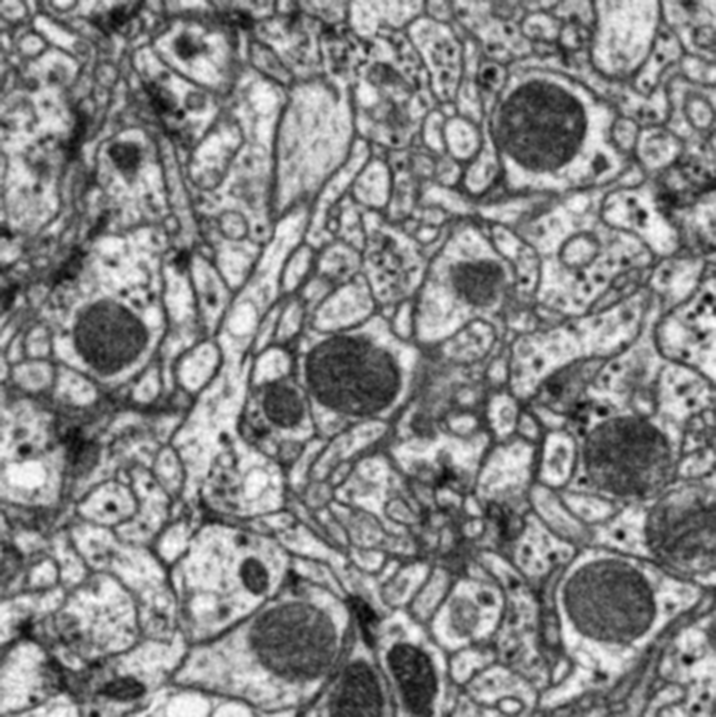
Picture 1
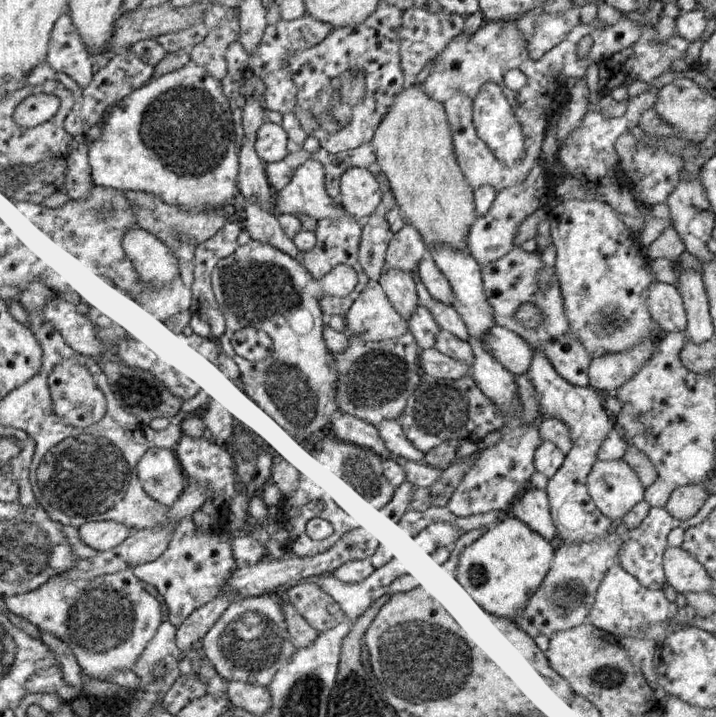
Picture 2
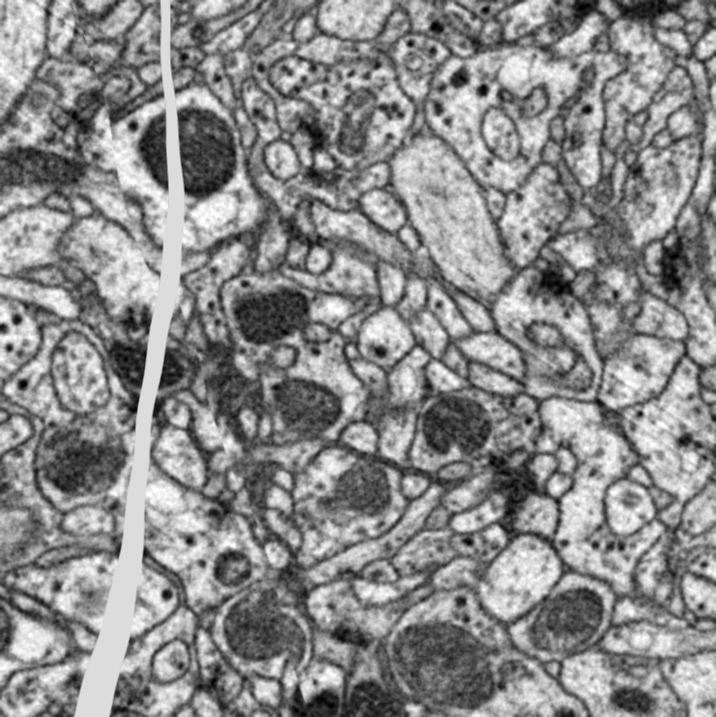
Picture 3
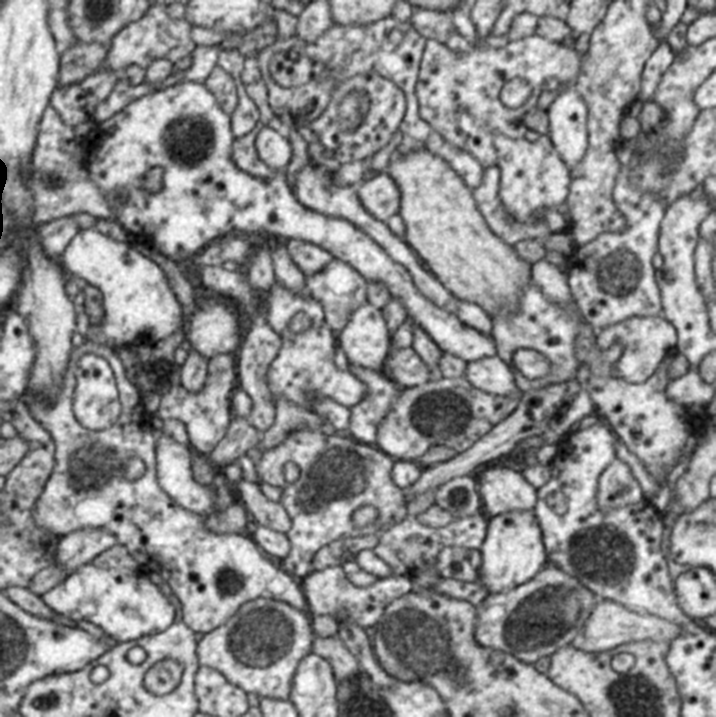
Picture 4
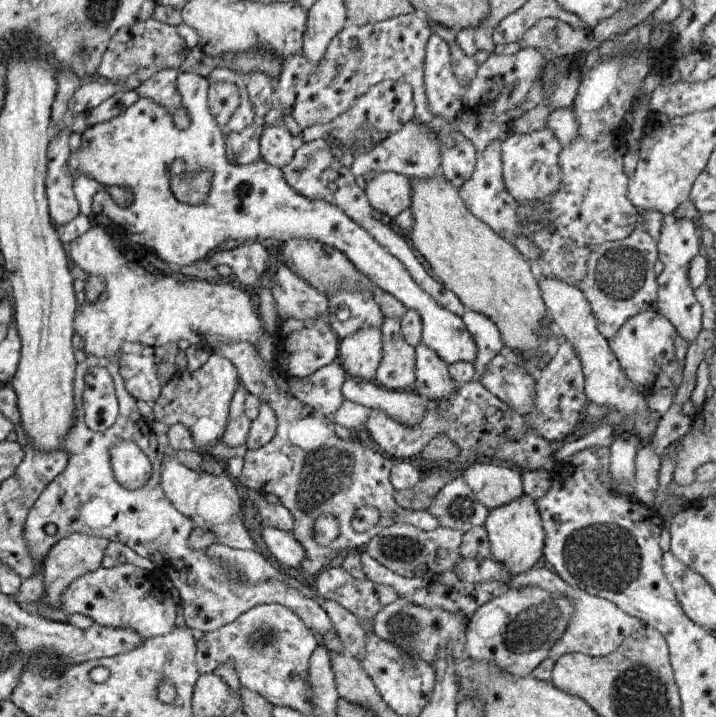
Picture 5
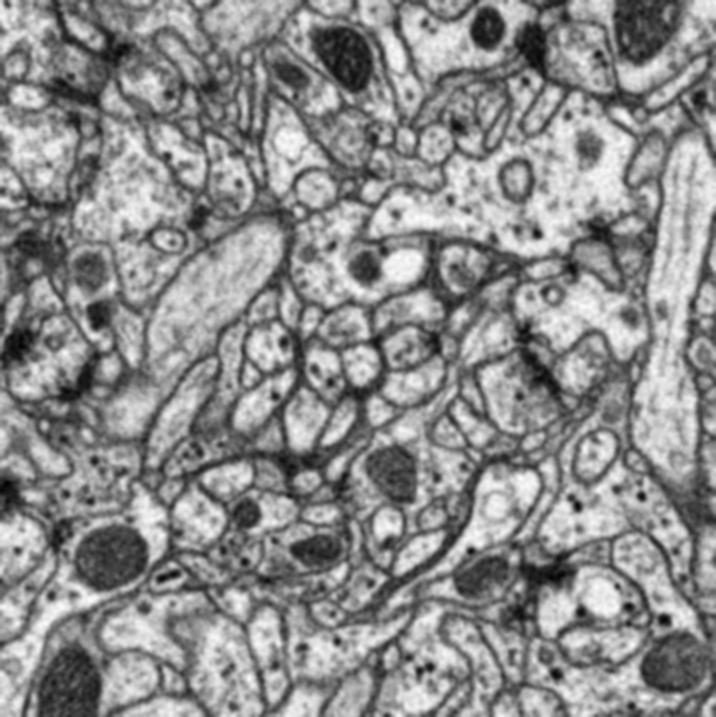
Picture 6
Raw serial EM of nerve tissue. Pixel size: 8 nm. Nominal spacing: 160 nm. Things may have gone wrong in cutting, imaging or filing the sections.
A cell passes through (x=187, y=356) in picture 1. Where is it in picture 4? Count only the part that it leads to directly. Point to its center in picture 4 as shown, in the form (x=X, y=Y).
(x=202, y=195)

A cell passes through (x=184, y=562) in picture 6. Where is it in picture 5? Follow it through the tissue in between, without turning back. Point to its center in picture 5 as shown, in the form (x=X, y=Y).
(x=472, y=571)

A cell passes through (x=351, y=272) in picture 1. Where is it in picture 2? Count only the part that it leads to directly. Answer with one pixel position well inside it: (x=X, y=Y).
(x=399, y=287)

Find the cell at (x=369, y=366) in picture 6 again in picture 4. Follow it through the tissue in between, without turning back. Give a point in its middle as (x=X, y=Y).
(x=365, y=337)

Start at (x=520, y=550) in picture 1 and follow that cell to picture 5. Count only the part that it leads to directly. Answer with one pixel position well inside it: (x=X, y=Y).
(x=84, y=499)

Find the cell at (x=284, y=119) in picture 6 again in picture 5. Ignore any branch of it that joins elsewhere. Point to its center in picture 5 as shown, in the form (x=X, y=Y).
(x=412, y=151)

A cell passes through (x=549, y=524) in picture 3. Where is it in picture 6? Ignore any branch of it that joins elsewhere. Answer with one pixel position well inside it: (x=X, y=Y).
(x=225, y=481)

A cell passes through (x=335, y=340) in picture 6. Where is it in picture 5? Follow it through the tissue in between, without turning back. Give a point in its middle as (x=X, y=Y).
(x=349, y=311)

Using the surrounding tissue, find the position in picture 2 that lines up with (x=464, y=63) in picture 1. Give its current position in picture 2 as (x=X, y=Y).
(x=258, y=68)

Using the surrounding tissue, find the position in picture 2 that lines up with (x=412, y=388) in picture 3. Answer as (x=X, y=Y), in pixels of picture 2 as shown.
(x=399, y=372)

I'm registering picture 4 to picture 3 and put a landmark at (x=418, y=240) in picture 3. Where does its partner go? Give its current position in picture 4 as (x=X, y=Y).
(x=402, y=228)

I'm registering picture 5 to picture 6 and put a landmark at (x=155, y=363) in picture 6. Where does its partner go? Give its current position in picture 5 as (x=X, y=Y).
(x=560, y=363)

